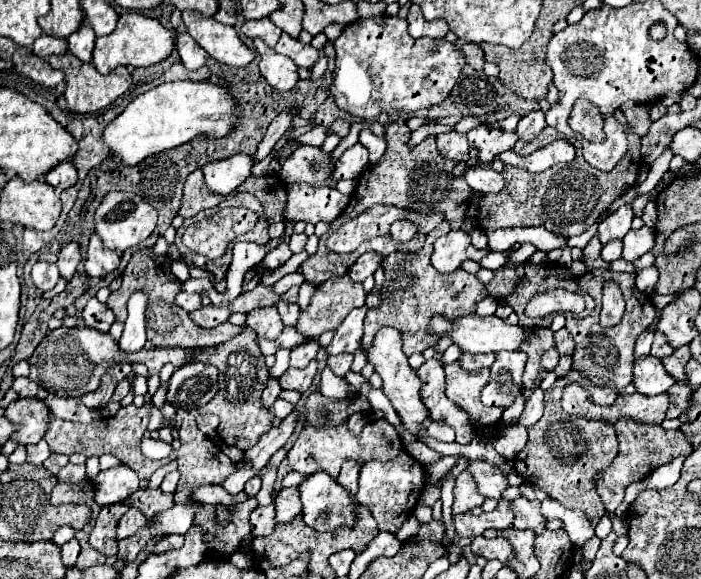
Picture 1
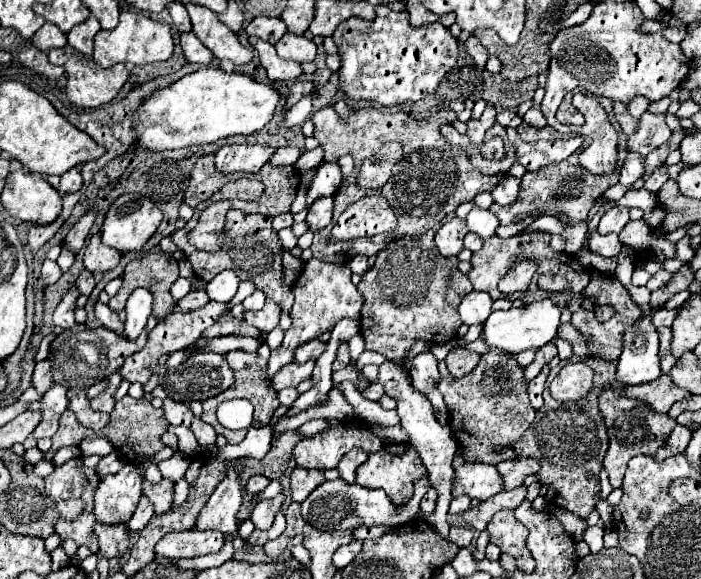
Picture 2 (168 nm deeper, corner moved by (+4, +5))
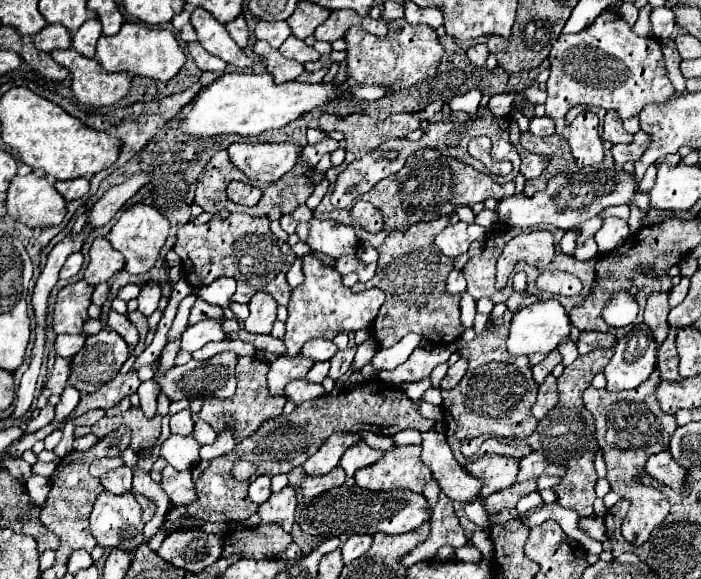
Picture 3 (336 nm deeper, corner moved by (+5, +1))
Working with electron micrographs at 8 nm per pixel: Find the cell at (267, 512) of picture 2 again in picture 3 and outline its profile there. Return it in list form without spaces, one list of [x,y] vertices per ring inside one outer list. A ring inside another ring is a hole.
[[[287,485],[285,489],[281,489],[279,493],[273,493],[269,497],[269,501],[265,501],[259,507],[259,515],[263,519],[263,523],[277,523],[283,525],[283,529],[287,533],[291,533],[291,527],[295,523],[295,507],[297,507],[297,493],[295,487]]]

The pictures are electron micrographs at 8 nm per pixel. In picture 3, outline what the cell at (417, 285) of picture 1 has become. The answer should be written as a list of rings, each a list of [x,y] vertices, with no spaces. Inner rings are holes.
[[[441,215],[439,219],[429,223],[415,223],[407,231],[393,231],[387,239],[377,247],[379,251],[379,267],[377,275],[367,283],[355,283],[351,291],[359,293],[371,287],[379,287],[385,291],[385,303],[373,321],[373,335],[379,347],[393,347],[407,333],[423,335],[433,345],[449,345],[457,341],[465,327],[459,319],[459,295],[451,295],[445,289],[447,275],[453,271],[453,259],[437,251],[433,237],[449,225],[449,215]]]

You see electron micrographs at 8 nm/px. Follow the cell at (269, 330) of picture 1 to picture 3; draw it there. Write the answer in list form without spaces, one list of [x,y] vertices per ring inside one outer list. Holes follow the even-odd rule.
[[[257,293],[249,301],[251,315],[245,319],[245,329],[249,333],[271,333],[271,327],[275,323],[277,303],[267,293]]]

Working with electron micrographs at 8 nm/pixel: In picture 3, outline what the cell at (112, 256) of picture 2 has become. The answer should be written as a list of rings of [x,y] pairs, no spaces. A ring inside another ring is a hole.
[[[95,239],[89,257],[91,261],[83,277],[89,285],[99,285],[109,281],[117,271],[125,267],[125,257],[119,251],[115,251],[107,239]]]

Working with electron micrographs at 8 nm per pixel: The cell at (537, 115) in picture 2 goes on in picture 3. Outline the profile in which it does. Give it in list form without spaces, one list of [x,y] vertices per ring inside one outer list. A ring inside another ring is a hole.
[[[535,117],[535,119],[531,119],[531,129],[529,131],[537,137],[553,135],[555,133],[555,121],[549,119],[549,117]]]

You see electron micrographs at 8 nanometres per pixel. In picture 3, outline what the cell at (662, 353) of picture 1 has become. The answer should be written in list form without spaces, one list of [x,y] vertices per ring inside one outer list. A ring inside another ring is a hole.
[[[671,329],[667,339],[663,341],[657,357],[659,357],[659,371],[661,371],[661,379],[665,381],[679,381],[679,371],[677,371],[677,363],[679,363],[679,355],[677,355],[677,349],[675,349],[675,335],[677,335],[677,329]]]

